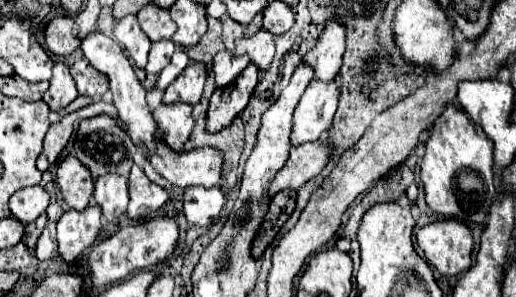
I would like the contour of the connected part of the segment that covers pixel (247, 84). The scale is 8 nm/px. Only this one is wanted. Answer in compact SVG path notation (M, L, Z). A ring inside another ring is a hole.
M248 66L230 86L214 90L206 114L206 130L210 134L220 132L234 122L234 118L246 108L256 82L258 82L258 68Z

